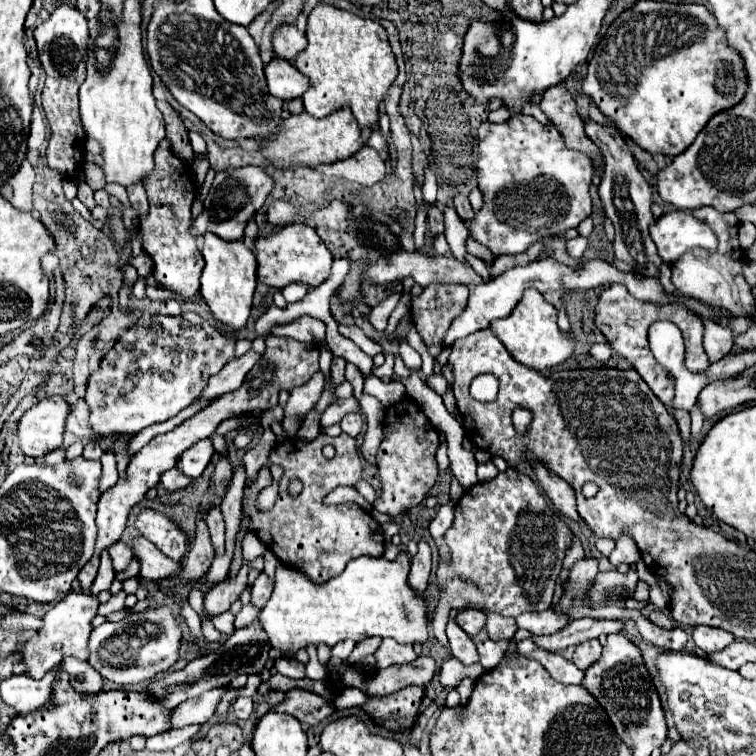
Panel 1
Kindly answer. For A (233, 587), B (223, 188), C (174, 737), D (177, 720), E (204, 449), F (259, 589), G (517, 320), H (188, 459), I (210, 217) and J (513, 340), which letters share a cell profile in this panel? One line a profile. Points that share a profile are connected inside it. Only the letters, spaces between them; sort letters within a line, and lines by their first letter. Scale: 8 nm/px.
A
B I
C
D
E H
F
G J

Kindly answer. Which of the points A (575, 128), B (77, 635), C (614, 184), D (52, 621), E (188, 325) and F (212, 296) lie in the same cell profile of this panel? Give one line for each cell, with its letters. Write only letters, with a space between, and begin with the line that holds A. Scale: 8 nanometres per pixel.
A
B D
C
E
F

